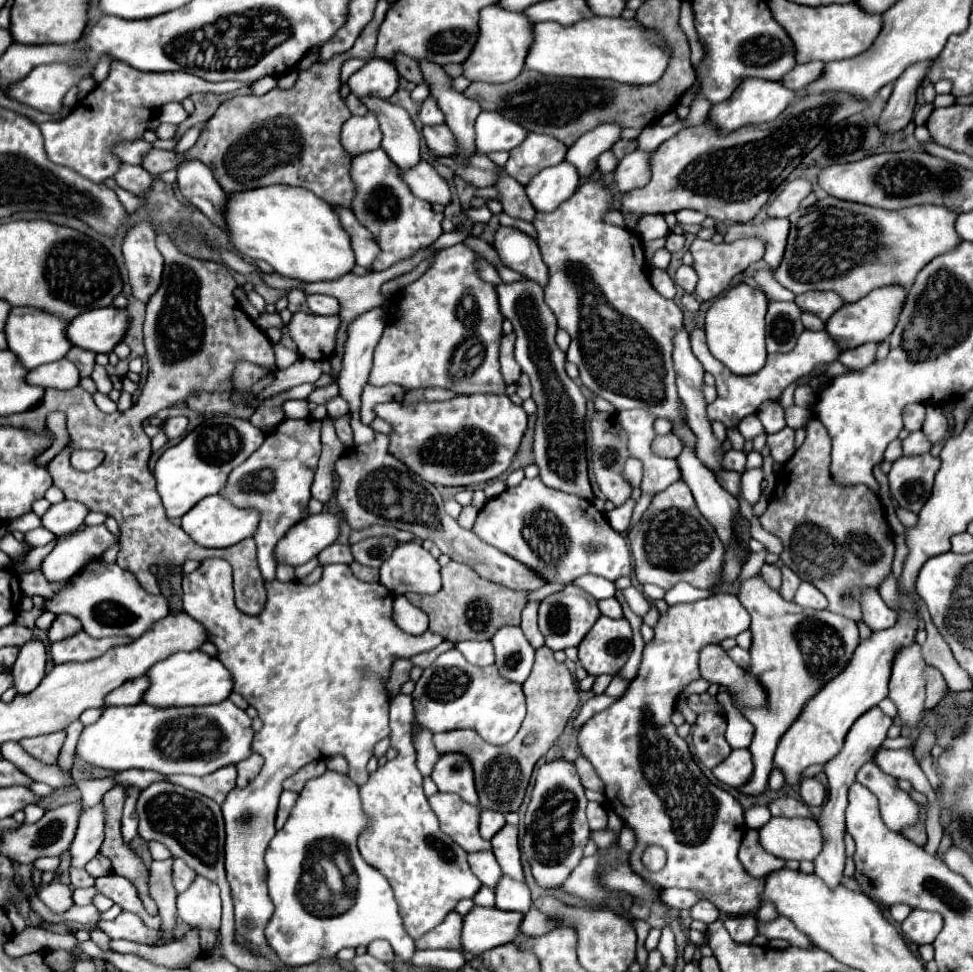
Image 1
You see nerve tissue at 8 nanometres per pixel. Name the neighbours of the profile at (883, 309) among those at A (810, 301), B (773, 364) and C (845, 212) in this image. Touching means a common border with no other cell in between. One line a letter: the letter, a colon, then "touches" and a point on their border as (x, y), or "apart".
A: touches (834, 312)
B: touches (833, 340)
C: touches (877, 288)

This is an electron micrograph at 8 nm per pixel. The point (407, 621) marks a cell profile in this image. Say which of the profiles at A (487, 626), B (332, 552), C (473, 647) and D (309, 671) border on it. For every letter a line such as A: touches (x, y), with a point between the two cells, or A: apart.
A: touches (418, 608)
B: apart
C: apart
D: touches (398, 625)

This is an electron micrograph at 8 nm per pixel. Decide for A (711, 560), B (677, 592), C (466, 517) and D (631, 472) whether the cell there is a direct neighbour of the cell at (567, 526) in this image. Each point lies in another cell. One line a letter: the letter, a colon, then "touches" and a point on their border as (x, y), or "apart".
A: touches (630, 551)
B: apart
C: touches (474, 519)
D: apart

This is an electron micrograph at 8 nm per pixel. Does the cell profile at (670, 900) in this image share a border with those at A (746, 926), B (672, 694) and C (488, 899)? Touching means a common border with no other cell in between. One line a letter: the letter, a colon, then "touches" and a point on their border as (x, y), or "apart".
A: apart
B: touches (685, 889)
C: apart

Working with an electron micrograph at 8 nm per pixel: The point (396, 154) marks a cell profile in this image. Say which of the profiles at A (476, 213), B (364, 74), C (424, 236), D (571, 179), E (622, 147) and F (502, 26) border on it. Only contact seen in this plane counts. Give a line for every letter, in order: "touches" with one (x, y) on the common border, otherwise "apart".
A: apart
B: touches (373, 96)
C: touches (390, 158)
D: apart
E: apart
F: apart

